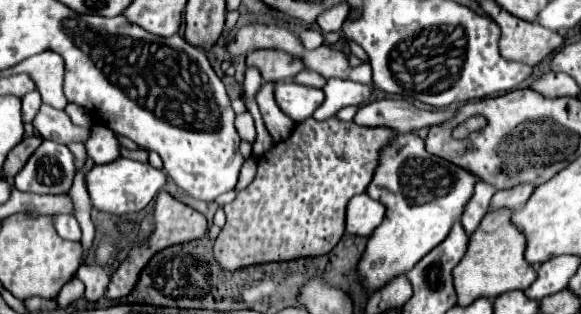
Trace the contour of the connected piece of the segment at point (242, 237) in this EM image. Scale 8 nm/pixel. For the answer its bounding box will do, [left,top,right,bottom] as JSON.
[214,117,396,271]

